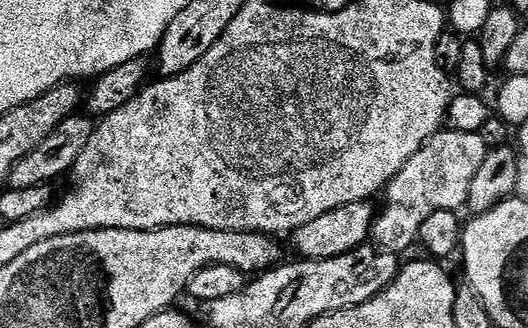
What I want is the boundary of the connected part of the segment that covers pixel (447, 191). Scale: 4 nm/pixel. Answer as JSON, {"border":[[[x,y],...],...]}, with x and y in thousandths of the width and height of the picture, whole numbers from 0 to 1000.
{"border":[[[847,387],[822,405],[729,567],[735,625],[716,640],[703,686],[701,732],[720,759],[763,777],[778,744],[788,744],[797,680],[805,680],[820,643],[875,640],[884,622],[896,534],[903,534],[911,497],[919,497],[922,457],[922,424],[913,402],[883,405]]]}

